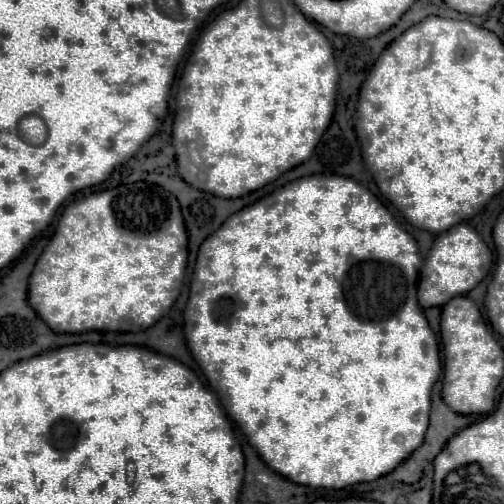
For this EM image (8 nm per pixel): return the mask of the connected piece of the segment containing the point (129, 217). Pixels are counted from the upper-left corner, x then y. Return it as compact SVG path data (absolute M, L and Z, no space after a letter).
M150 183L106 189L64 209L52 241L32 271L28 301L44 323L58 333L148 329L178 299L187 259L188 233L180 205L172 193Z

